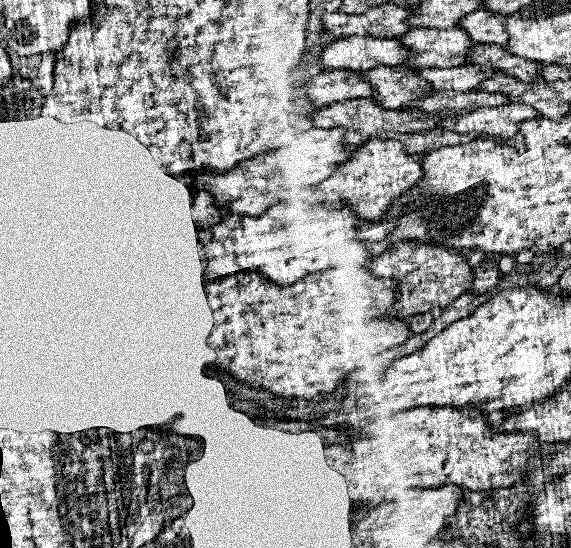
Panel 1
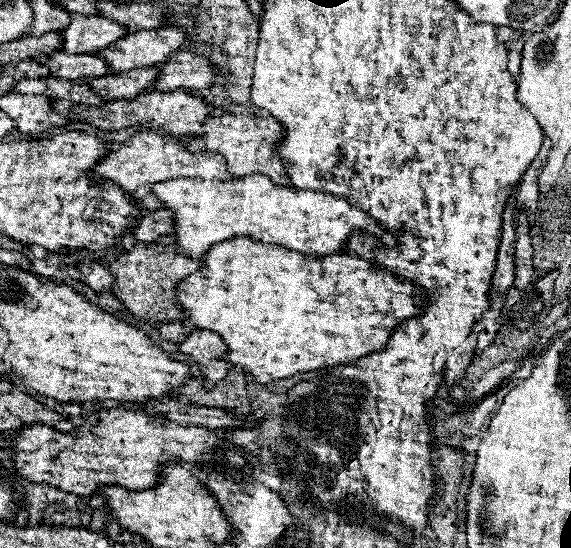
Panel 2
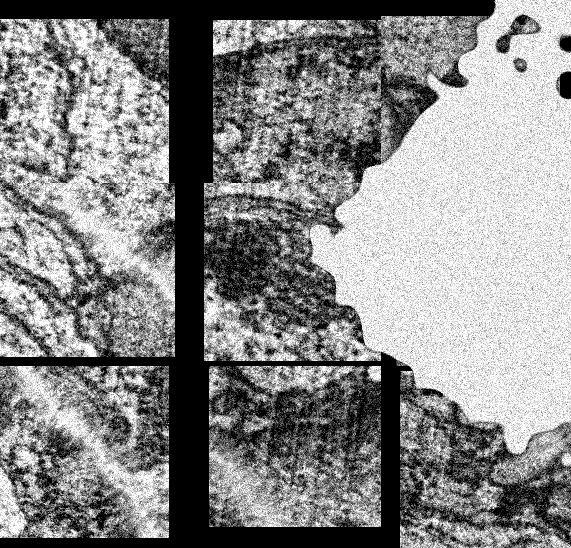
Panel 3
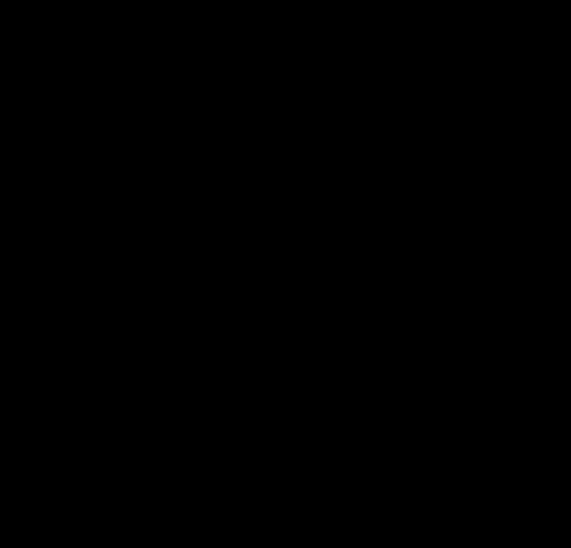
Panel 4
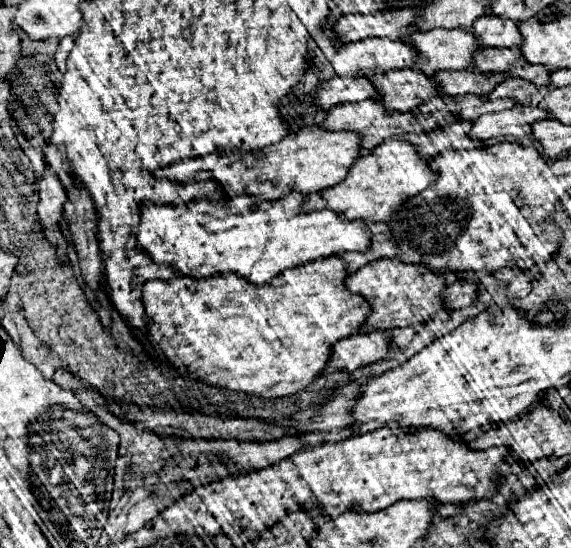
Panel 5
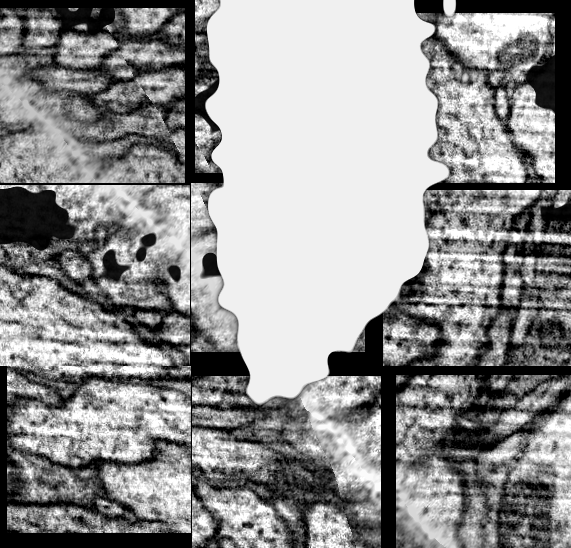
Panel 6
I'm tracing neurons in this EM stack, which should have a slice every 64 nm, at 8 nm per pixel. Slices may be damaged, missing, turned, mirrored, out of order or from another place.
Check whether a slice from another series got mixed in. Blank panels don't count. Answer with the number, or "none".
3

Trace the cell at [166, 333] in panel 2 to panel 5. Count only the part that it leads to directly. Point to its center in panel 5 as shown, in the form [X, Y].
[398, 338]

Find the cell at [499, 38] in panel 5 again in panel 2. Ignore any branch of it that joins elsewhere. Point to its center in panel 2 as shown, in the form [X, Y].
[48, 17]

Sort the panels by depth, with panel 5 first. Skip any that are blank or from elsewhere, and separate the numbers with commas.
5, 1, 6, 2

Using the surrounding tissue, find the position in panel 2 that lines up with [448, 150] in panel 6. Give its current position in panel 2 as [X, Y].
[461, 105]

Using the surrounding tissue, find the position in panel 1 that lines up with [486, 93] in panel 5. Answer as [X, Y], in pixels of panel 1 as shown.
[465, 91]

